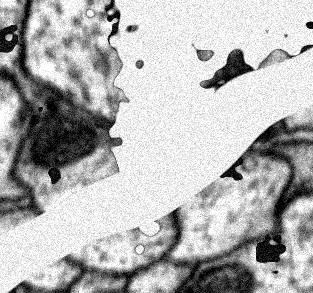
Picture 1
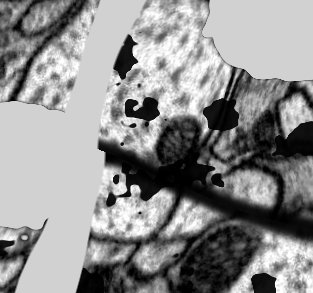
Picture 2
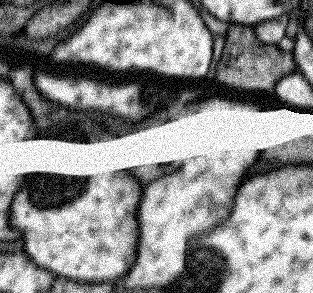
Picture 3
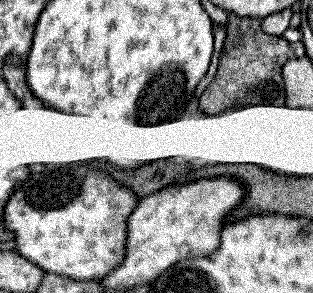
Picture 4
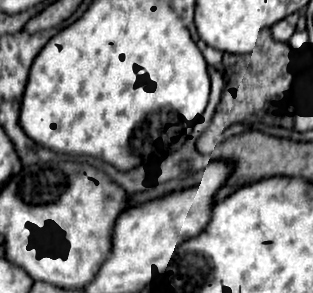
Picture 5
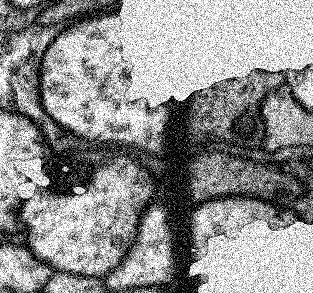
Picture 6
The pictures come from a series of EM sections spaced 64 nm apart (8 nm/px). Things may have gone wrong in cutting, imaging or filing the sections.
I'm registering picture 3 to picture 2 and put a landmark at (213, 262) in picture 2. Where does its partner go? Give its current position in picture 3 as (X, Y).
(197, 280)

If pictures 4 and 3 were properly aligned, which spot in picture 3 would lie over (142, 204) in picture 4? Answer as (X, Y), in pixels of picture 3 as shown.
(143, 197)

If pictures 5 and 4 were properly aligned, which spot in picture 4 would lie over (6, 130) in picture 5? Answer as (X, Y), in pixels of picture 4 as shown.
(10, 90)

